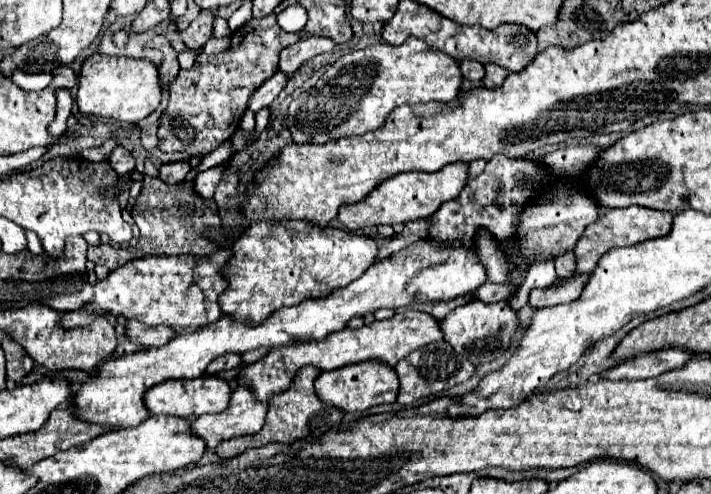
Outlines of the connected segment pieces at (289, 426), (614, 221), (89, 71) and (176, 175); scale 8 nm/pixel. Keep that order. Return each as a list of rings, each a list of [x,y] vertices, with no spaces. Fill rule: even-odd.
[[[302,367],[296,375],[296,381],[292,383],[292,387],[280,395],[274,395],[270,399],[270,411],[266,417],[264,427],[254,433],[254,435],[244,435],[244,437],[234,437],[228,441],[222,441],[216,447],[216,453],[220,455],[220,459],[230,459],[236,457],[240,453],[244,453],[246,449],[252,447],[264,447],[268,443],[292,443],[296,439],[304,439],[304,437],[320,437],[322,433],[326,433],[328,429],[332,429],[334,425],[338,425],[342,421],[344,411],[326,405],[324,401],[318,399],[316,391],[314,391],[314,381],[320,375],[318,367]]]
[[[624,207],[624,209],[608,209],[604,215],[600,215],[600,219],[596,223],[590,223],[584,231],[584,235],[580,237],[580,243],[576,245],[576,257],[578,257],[578,269],[576,273],[592,273],[598,265],[598,259],[614,249],[614,247],[624,247],[624,245],[636,245],[648,239],[656,239],[656,237],[664,237],[668,235],[672,229],[672,213],[666,211],[656,211],[656,209],[648,209],[648,207]]]
[[[94,53],[82,63],[76,103],[82,115],[108,117],[124,123],[138,123],[148,117],[162,99],[162,87],[158,81],[158,67],[148,59],[132,57],[110,57]]]
[[[176,161],[176,163],[166,163],[160,167],[160,179],[166,181],[168,185],[178,185],[184,181],[186,173],[190,171],[188,161]]]

